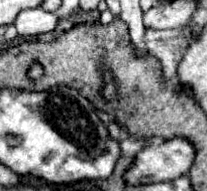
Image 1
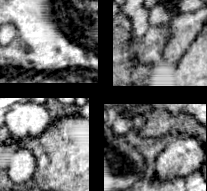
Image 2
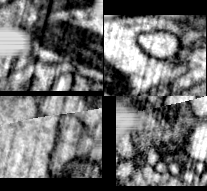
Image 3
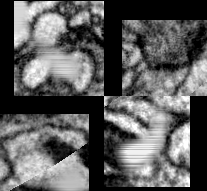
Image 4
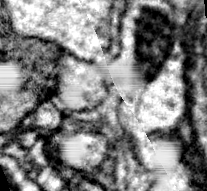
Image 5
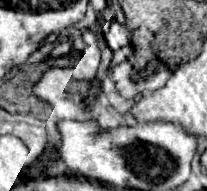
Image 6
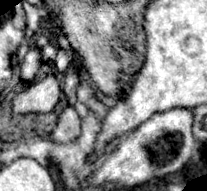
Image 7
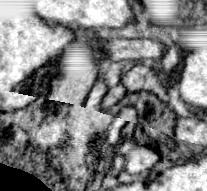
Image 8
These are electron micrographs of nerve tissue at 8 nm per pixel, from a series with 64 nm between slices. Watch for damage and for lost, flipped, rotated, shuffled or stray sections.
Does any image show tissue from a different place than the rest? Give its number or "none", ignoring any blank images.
none

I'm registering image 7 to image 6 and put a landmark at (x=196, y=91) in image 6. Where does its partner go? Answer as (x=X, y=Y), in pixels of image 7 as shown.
(x=165, y=76)

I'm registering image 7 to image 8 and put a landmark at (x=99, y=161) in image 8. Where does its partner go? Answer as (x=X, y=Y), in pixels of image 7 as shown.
(x=54, y=27)

